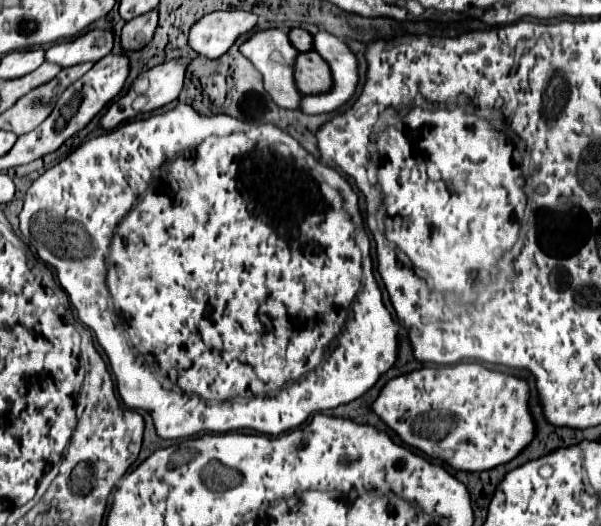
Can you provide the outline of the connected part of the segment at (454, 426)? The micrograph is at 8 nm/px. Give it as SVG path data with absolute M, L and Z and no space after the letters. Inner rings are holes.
M457 363L449 367L423 367L405 375L399 375L381 387L377 399L371 403L371 411L393 429L401 441L431 459L441 459L453 469L483 471L511 461L535 435L535 425L529 415L529 387L525 381L491 371L481 363Z

